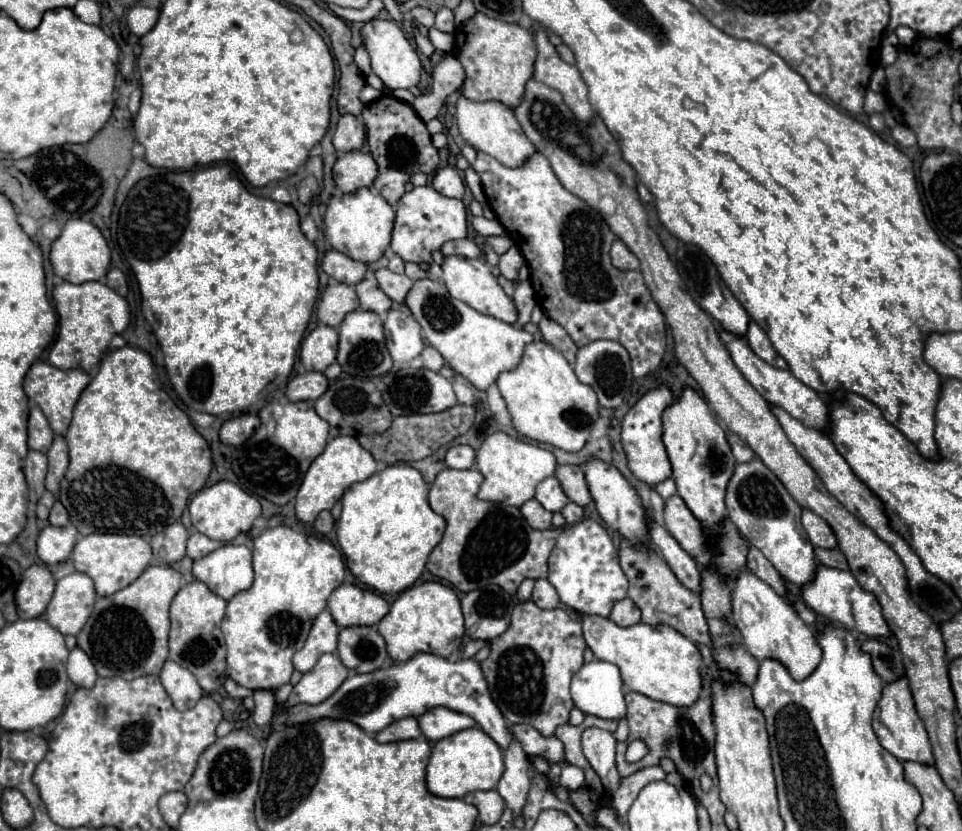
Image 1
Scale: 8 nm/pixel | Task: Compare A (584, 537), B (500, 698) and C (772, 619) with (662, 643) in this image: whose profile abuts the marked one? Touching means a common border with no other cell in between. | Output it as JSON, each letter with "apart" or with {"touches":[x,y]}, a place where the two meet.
{"A":{"touches":[594,615]},"B":{"touches":[582,633]},"C":"apart"}

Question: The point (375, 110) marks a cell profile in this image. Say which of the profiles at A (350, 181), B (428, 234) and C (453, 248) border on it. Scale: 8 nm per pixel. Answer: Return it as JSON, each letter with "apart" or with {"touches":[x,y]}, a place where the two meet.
{"A":{"touches":[376,165]},"B":{"touches":[399,199]},"C":"apart"}

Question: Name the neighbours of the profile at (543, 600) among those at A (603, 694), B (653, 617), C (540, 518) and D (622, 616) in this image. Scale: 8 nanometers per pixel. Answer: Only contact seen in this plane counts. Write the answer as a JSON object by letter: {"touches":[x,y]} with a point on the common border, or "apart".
{"A":"apart","B":"apart","C":"apart","D":"apart"}

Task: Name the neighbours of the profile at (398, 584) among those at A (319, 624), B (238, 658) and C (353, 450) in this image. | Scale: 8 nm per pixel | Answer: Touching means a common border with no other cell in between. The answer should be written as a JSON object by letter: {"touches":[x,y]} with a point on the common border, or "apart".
{"A":"apart","B":{"touches":[342,555]},"C":{"touches":[356,482]}}

